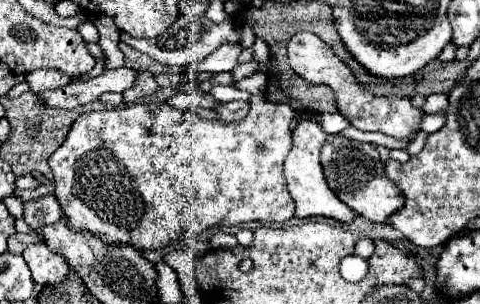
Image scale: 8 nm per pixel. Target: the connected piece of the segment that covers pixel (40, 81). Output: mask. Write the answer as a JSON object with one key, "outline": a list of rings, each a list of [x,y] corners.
{"outline":[[[39,69],[39,71],[31,71],[27,75],[27,83],[31,85],[33,93],[45,91],[45,89],[57,89],[71,81],[73,81],[73,77],[67,77],[65,73],[59,73],[57,69]]]}

